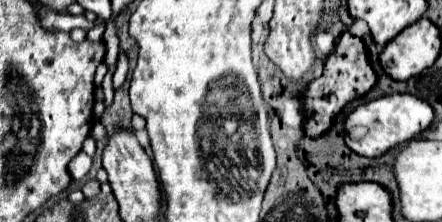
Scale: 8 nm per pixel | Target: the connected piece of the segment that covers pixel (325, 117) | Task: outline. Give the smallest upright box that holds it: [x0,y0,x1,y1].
[302,33,376,137]

